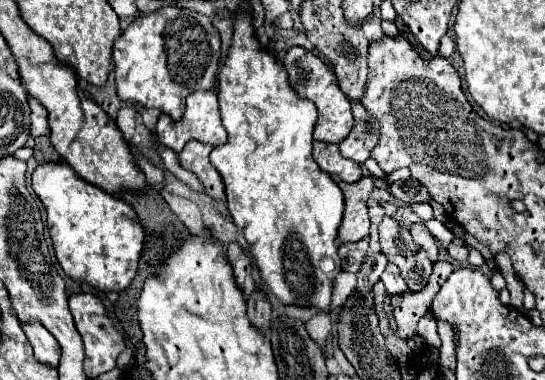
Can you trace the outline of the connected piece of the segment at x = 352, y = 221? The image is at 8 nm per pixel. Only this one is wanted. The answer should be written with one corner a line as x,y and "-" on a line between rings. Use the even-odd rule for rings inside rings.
365,175
357,183
339,183
345,195
345,211
343,221
337,231
337,239
341,243
355,243
369,235
369,215
367,215
367,199
373,191
373,177

